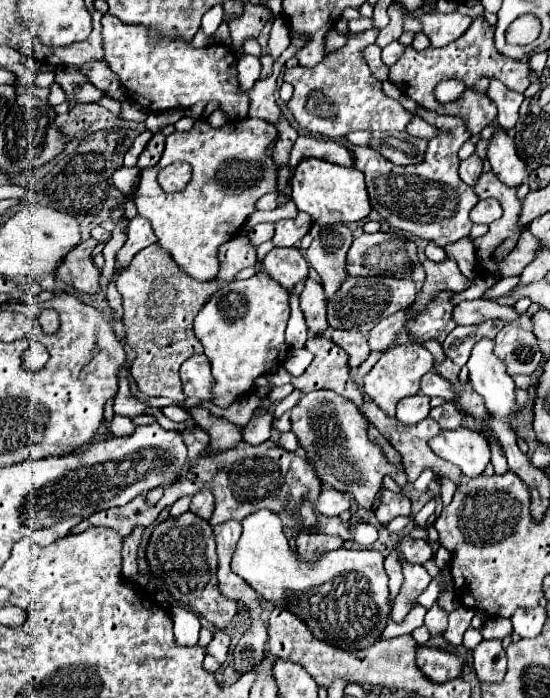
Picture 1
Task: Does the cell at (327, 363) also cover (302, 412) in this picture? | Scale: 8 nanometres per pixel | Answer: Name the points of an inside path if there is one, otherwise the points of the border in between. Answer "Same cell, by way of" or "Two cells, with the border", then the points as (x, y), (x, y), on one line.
Two cells, with the border (302, 393), (315, 390), (333, 390), (333, 392), (340, 394), (343, 398), (355, 403), (359, 408)

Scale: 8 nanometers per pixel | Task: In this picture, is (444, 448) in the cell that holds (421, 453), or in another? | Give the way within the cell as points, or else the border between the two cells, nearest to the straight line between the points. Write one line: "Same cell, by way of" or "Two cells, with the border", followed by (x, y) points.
Two cells, with the border (442, 429), (442, 432), (429, 442), (429, 446), (439, 458), (459, 467), (462, 475)

